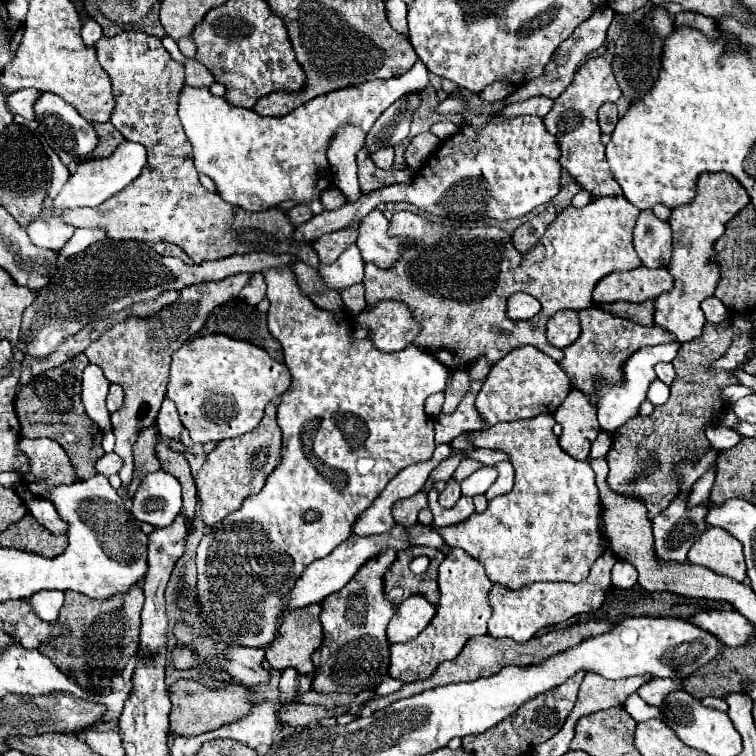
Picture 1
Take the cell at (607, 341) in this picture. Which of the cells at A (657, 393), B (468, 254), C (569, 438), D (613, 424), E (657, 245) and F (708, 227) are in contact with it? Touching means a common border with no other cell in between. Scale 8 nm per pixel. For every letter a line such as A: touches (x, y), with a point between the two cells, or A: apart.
A: apart
B: touches (585, 308)
C: touches (586, 396)
D: touches (623, 368)
E: apart
F: touches (667, 331)

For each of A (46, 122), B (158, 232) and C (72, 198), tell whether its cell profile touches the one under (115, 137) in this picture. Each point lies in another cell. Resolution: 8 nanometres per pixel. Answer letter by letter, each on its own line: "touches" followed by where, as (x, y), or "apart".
A: touches (98, 140)
B: touches (117, 130)
C: touches (108, 155)

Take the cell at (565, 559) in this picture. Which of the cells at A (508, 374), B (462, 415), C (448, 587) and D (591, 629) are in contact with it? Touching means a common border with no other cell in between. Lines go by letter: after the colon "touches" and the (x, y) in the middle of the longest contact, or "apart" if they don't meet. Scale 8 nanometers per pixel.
A: touches (520, 419)
B: touches (474, 430)
C: touches (475, 559)
D: apart

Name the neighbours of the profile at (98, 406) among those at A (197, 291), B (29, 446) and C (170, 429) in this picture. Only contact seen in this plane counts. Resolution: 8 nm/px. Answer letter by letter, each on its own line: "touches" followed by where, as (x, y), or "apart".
A: touches (102, 370)
B: apart
C: apart

